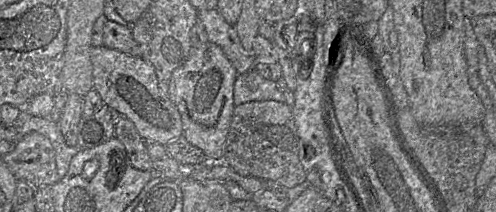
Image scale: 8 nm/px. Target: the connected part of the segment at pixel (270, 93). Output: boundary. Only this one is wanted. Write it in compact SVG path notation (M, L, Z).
M250 70L237 75L233 86L233 102L237 106L251 101L285 103L286 98L276 82L265 79L256 71Z

